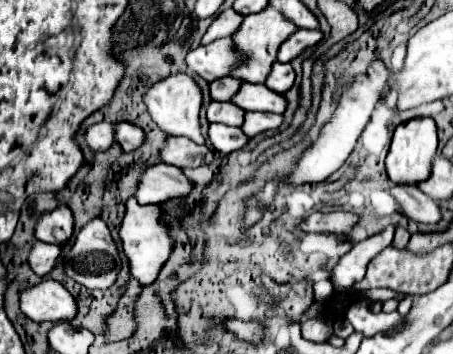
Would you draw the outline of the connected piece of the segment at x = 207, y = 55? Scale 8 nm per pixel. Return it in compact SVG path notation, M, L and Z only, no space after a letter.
M230 38L214 40L212 44L198 46L188 52L186 64L192 72L202 76L206 82L222 78L228 74L228 68L238 62L238 54L234 52Z

